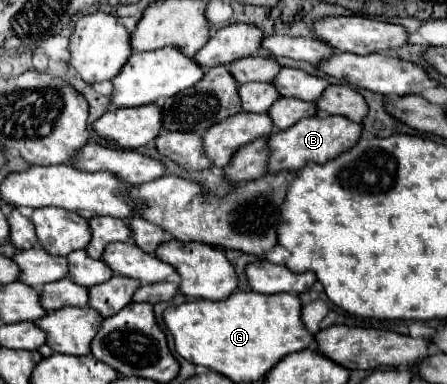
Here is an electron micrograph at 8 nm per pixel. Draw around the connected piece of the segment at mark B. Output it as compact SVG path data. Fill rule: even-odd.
M327 115L327 117L307 117L295 123L291 129L279 131L269 139L273 145L273 159L269 159L269 173L277 171L299 171L305 167L305 163L327 163L339 157L341 153L353 149L357 145L359 135L363 131L361 123L353 123L347 117L341 115Z

